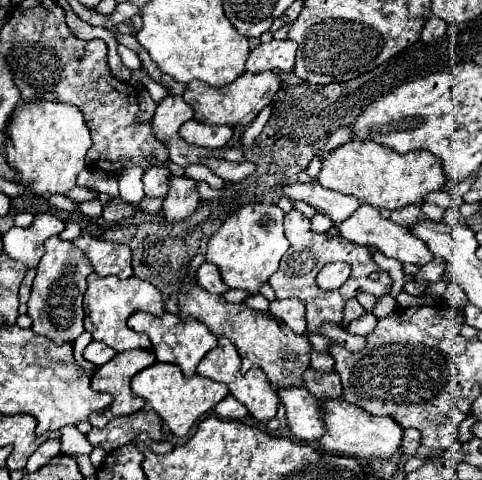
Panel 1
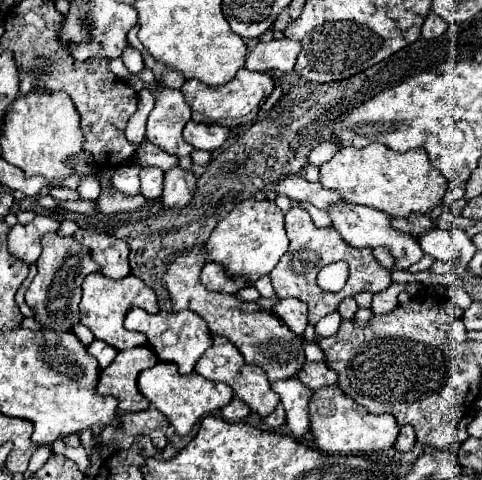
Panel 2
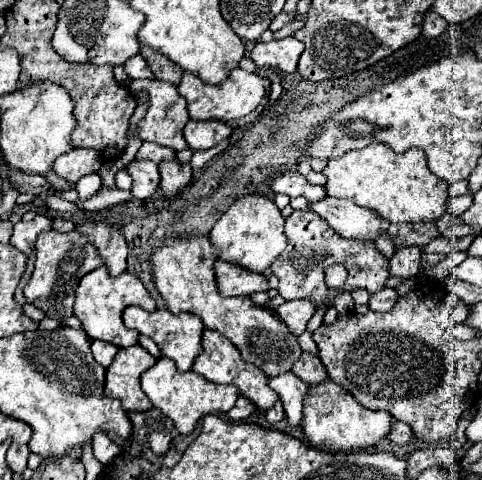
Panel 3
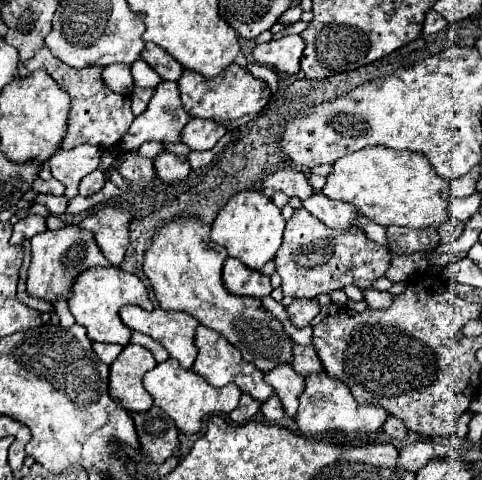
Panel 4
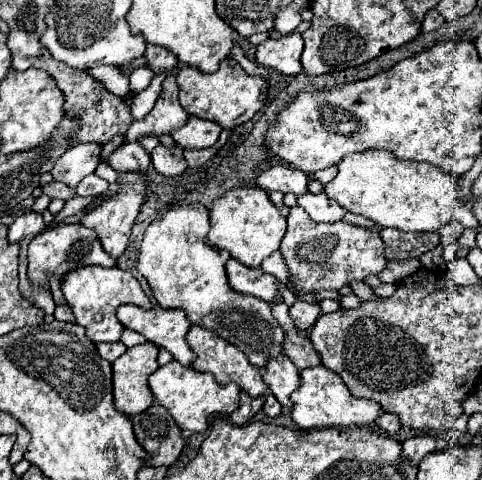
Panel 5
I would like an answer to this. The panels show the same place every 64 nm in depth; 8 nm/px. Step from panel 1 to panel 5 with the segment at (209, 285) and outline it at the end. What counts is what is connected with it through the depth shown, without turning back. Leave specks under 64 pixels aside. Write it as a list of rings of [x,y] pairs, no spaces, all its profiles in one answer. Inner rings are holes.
[[[230,258],[226,262],[226,272],[228,272],[228,282],[236,292],[256,296],[264,302],[276,302],[276,278],[262,272],[262,268],[244,268],[238,260]]]

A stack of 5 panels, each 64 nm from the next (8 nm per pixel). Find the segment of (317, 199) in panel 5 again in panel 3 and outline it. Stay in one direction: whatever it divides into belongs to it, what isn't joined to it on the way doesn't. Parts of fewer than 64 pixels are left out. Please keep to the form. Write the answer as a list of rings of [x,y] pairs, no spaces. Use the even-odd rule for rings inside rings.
[[[326,198],[318,202],[308,202],[308,206],[344,238],[366,242],[374,240],[382,232],[382,228],[386,228],[386,222],[382,218],[372,214],[368,208],[356,206],[352,200]]]

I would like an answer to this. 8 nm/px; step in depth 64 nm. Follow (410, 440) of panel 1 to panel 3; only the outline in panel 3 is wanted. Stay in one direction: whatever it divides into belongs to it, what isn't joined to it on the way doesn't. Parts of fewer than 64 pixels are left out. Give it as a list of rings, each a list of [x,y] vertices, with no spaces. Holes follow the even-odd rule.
[[[392,422],[392,428],[390,428],[390,436],[388,436],[394,444],[398,444],[398,446],[404,446],[410,438],[412,438],[412,430],[410,430],[410,426],[408,424],[404,424],[404,422]]]

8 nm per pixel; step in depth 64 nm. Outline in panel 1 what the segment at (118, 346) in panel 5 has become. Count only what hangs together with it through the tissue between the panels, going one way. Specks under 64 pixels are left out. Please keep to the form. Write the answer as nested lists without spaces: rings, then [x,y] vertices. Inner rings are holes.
[[[90,342],[84,350],[84,358],[96,366],[102,366],[106,362],[110,362],[114,358],[114,350],[108,348],[106,344],[100,344],[100,342]]]

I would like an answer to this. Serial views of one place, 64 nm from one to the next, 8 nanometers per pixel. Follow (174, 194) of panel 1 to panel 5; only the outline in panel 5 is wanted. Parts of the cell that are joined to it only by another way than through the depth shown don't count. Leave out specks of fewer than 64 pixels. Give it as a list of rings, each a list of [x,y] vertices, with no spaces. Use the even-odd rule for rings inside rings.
[[[158,144],[152,152],[150,152],[150,158],[152,158],[152,166],[164,174],[164,176],[178,176],[178,174],[184,174],[186,170],[186,160],[182,156],[182,148],[180,146],[174,146],[174,148],[166,148],[162,144]]]

